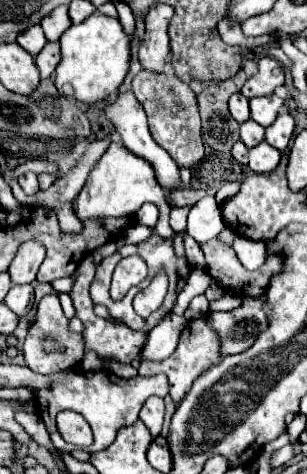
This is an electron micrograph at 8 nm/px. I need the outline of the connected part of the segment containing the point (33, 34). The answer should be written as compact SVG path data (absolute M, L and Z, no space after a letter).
M30 26L28 30L24 30L20 36L18 36L18 40L16 40L24 50L28 50L32 56L36 56L42 48L44 48L44 44L46 44L46 36L44 36L44 32L42 32L42 26Z

